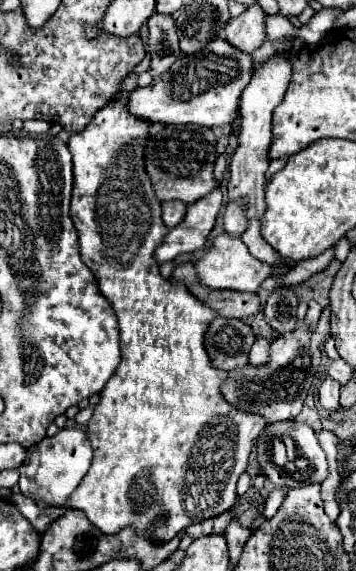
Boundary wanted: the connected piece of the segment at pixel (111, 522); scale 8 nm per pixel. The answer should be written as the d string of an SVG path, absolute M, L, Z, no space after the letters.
M111 102L111 106L105 106L103 110L95 112L95 118L79 132L71 134L69 138L69 152L73 154L73 176L75 176L75 184L73 184L73 198L71 198L71 218L75 222L77 234L79 234L79 246L81 246L81 258L83 262L93 270L93 274L99 280L99 290L111 300L113 310L117 312L119 318L119 332L121 332L121 364L115 370L115 374L109 378L109 382L105 384L105 388L101 390L101 400L95 406L95 414L87 424L87 436L91 440L93 446L93 462L89 472L85 474L83 482L77 486L75 494L71 494L69 502L65 504L65 508L77 508L83 510L87 514L87 518L105 534L115 534L119 530L123 530L125 526L133 526L135 530L147 530L155 524L157 518L167 514L167 524L157 524L155 530L151 532L153 538L157 540L167 540L173 538L177 532L183 532L189 524L213 518L217 514L223 514L225 510L229 510L237 498L235 492L235 484L239 480L239 476L247 470L247 462L249 462L249 452L257 440L257 436L261 434L261 430L265 428L265 418L259 418L257 414L251 414L247 410L239 410L237 406L231 406L231 402L227 402L221 396L219 386L227 380L227 372L223 370L215 370L207 350L205 350L205 332L207 326L211 324L211 320L215 320L219 314L215 314L205 302L199 302L199 298L195 298L185 286L183 282L175 282L171 278L163 278L159 272L159 264L155 260L155 250L163 244L163 238L167 236L167 226L161 220L161 202L159 198L155 198L155 190L151 186L151 180L147 178L147 170L143 166L143 150L147 148L149 142L149 122L143 122L141 118L135 118L135 114L131 114L127 110L127 102Z

